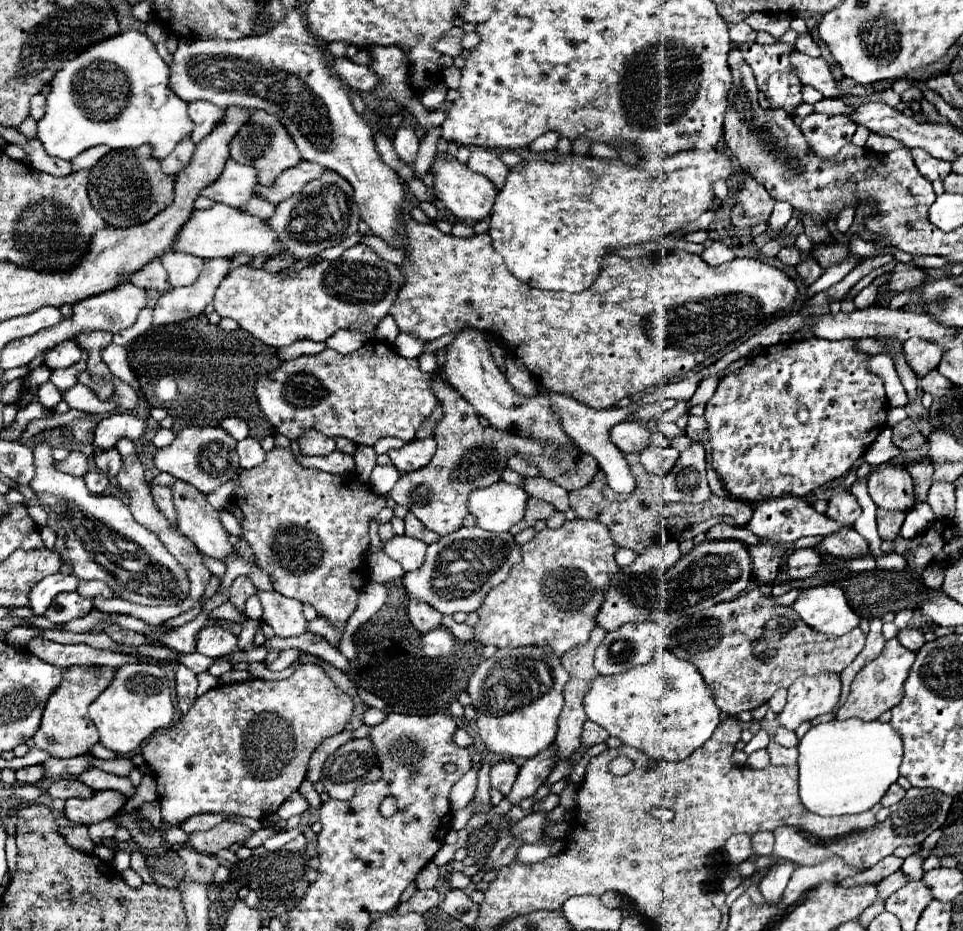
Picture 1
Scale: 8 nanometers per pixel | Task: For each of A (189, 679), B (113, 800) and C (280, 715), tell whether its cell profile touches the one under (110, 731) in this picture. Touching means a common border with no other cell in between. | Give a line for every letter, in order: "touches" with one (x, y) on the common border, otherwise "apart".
A: touches (174, 696)
B: apart
C: touches (157, 730)

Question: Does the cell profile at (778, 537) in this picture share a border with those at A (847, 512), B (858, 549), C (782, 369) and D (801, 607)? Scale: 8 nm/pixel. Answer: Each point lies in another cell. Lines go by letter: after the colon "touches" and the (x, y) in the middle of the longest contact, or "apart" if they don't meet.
A: touches (835, 520)
B: touches (835, 532)
C: touches (780, 497)
D: apart

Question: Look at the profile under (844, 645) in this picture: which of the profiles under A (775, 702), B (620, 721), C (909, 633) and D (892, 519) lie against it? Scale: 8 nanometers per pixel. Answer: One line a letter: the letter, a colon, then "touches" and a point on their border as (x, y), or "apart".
A: touches (774, 692)
B: touches (702, 678)
C: apart
D: apart

